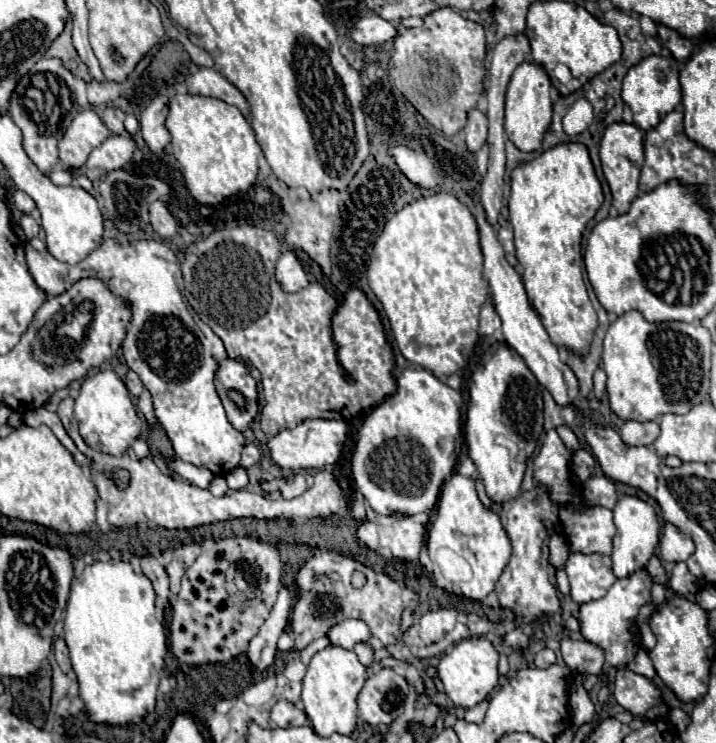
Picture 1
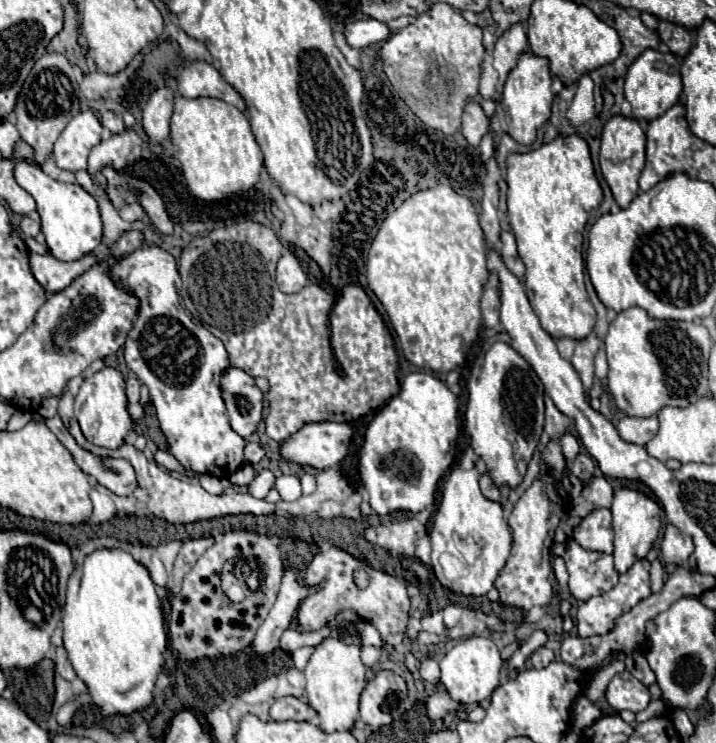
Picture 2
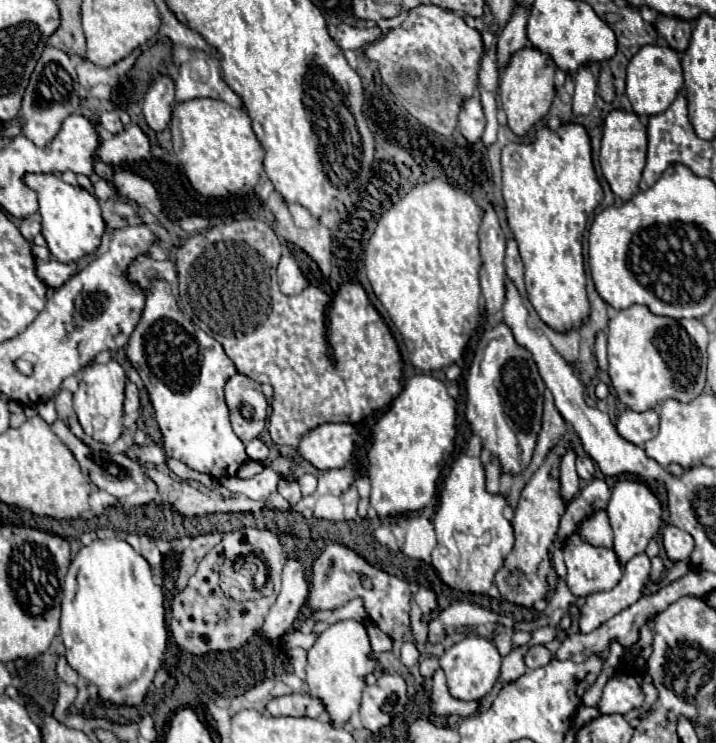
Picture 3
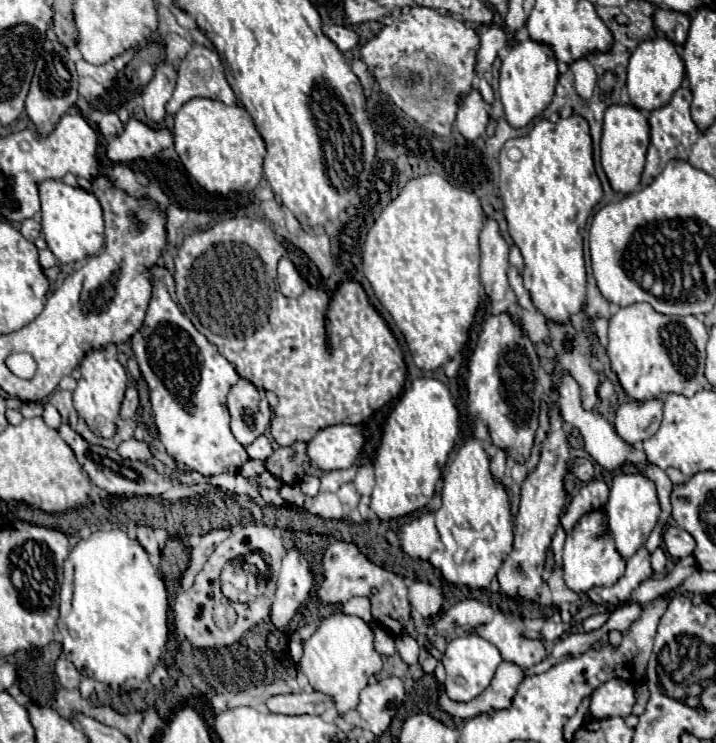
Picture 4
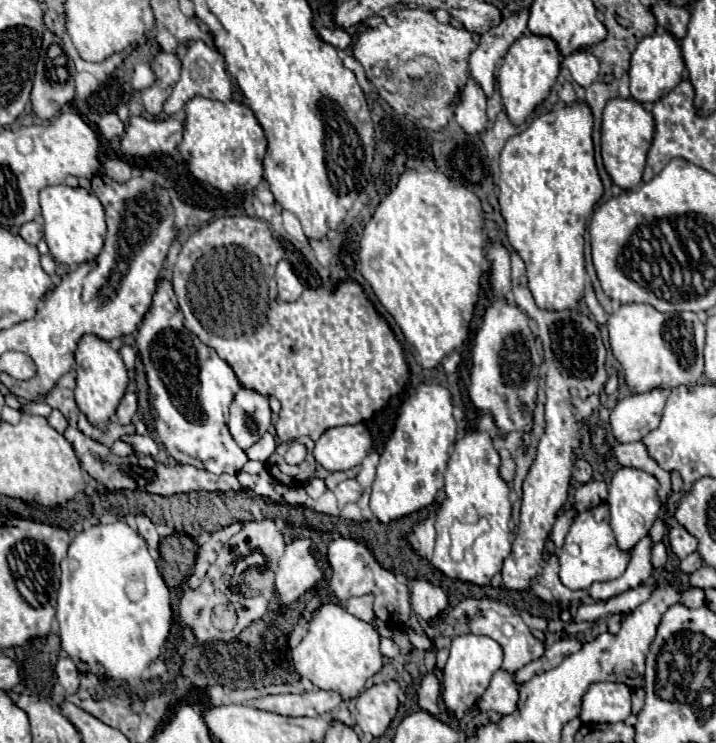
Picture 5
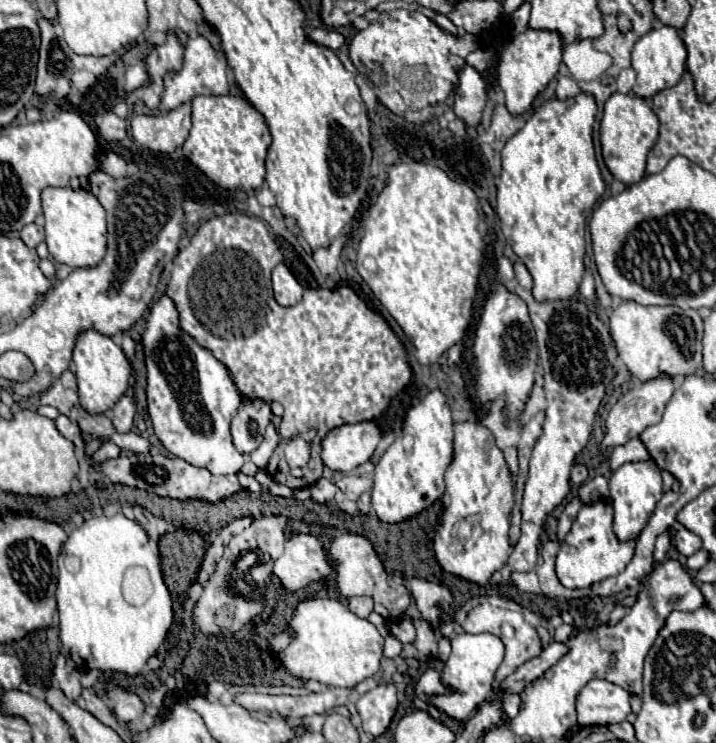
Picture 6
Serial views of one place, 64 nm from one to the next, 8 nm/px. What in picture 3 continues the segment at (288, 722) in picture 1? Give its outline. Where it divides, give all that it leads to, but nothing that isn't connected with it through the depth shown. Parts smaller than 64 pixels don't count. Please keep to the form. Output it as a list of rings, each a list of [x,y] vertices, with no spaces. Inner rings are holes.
[[[288,694],[288,696],[278,696],[268,702],[266,710],[272,716],[308,716],[308,718],[318,718],[320,712],[324,712],[324,706],[308,696],[308,694]]]

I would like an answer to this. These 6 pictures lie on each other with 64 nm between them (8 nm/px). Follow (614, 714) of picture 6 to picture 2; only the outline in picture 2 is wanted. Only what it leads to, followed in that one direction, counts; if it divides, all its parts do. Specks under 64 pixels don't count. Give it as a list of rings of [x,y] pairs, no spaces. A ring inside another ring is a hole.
[[[630,672],[616,674],[606,688],[606,698],[610,706],[618,712],[620,710],[642,712],[652,700],[652,696],[648,698],[648,694],[650,694],[648,688],[638,678],[634,678]]]

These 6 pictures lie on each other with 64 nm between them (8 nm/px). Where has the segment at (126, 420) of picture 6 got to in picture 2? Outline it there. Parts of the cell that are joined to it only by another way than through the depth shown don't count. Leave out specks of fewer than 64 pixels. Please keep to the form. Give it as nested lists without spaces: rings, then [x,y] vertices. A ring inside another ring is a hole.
[[[130,374],[126,380],[126,396],[132,406],[138,404],[138,394],[140,394],[140,380],[134,374]]]

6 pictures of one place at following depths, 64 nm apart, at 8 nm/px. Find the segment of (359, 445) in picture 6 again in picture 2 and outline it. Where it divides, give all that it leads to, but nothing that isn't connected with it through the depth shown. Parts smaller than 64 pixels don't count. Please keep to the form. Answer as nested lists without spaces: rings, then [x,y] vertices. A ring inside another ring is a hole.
[[[310,422],[310,424],[304,424],[298,432],[290,434],[286,440],[282,440],[278,446],[278,452],[288,462],[324,470],[344,460],[344,456],[348,454],[350,440],[352,440],[352,428],[346,422],[342,424],[340,422]]]

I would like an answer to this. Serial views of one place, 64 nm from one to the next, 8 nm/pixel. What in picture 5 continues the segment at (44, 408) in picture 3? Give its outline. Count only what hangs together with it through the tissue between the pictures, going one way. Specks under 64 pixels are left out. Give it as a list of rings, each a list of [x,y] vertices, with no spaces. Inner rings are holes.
[[[52,410],[52,412],[50,412],[50,416],[48,416],[48,424],[50,424],[54,430],[58,430],[60,434],[62,434],[62,432],[64,432],[64,428],[68,426],[66,418],[64,418],[58,410]]]

